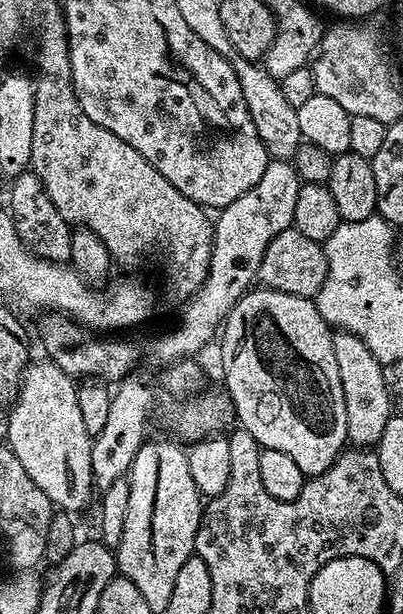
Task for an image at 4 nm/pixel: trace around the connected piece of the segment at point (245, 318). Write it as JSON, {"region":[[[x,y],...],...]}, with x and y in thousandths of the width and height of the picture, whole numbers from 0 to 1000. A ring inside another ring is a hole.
{"region":[[[623,467],[561,513],[548,554],[548,624],[581,656],[581,676],[596,695],[625,707],[643,731],[697,733],[715,739],[759,777],[804,772],[861,728],[864,687],[854,681],[854,629],[834,596],[829,541],[794,511],[787,493],[682,469]]]}

